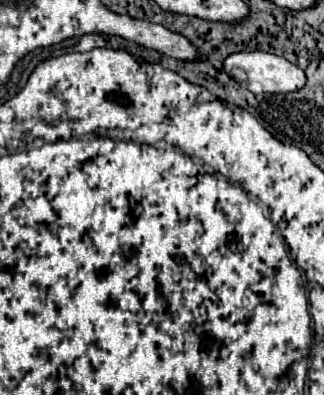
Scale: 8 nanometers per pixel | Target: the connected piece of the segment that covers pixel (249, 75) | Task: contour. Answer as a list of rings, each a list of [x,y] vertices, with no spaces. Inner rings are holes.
[[[252,51],[226,57],[224,69],[252,93],[292,93],[306,85],[304,71],[284,57]]]

